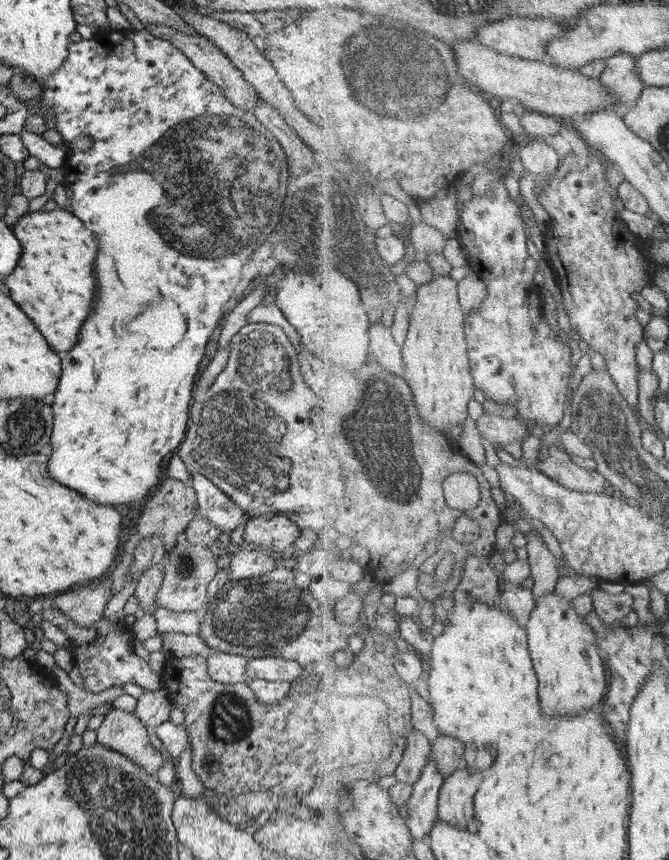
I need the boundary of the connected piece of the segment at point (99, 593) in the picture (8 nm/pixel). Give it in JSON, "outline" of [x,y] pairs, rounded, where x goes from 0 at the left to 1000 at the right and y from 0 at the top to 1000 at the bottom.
{"outline":[[[151,671],[82,692],[79,705],[105,716],[111,724],[129,729],[151,719],[157,701],[166,693],[164,672]]]}

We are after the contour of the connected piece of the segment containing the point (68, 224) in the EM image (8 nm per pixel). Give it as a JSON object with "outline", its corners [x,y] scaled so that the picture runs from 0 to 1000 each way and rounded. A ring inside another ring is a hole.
{"outline":[[[94,241],[75,245],[40,245],[22,257],[15,269],[31,284],[31,298],[19,316],[1,323],[13,335],[13,344],[52,377],[79,407],[106,407],[106,402],[115,398],[118,379],[130,370],[142,342],[139,298],[145,284],[139,272],[121,256]]]}

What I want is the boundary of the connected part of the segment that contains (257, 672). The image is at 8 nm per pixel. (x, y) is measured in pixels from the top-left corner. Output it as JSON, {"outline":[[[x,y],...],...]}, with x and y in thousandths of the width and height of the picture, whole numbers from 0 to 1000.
{"outline":[[[396,763],[371,766],[366,778],[366,790],[396,790],[401,792],[423,791],[438,794],[450,790],[453,773],[448,770],[428,767],[422,763]]]}

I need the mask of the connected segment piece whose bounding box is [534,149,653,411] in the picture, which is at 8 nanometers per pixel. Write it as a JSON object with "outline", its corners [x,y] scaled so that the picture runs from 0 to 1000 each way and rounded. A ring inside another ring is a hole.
{"outline":[[[883,173],[880,176],[882,179],[871,179],[871,181],[859,178],[849,179],[837,185],[837,192],[825,200],[816,217],[803,217],[800,214],[803,233],[822,252],[812,271],[815,293],[840,338],[842,352],[851,365],[855,381],[880,400],[882,407],[888,406],[904,415],[909,423],[907,431],[916,444],[952,478],[957,456],[952,401],[964,395],[961,385],[964,381],[952,370],[955,353],[946,347],[946,342],[958,340],[967,330],[973,330],[969,319],[975,321],[976,314],[967,314],[961,309],[955,277],[943,270],[943,265],[937,263],[937,258],[931,256],[928,247],[919,240],[922,217],[916,219],[907,212],[903,191],[898,191],[898,185],[886,184],[892,178]]]}

